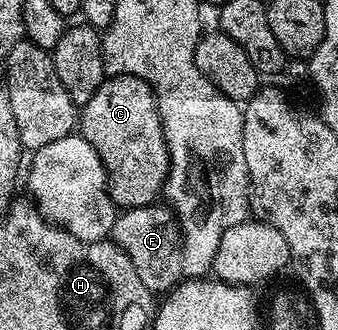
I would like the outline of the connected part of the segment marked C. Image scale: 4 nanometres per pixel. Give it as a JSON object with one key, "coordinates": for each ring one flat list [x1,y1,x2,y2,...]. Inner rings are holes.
{"coordinates":[[112,75,104,78,103,83,97,89,97,93,93,93,93,97,87,103,82,104,81,114,77,119,78,130,99,150,99,155,103,158,103,163,107,167,109,176,109,186,111,189,111,197,115,201,116,208,126,209,129,207,150,207,156,202,158,195,162,196,165,191,165,184,169,178,171,169,171,155,167,151,167,138,163,132,163,117,159,102,155,100,155,91,141,77,136,75]]}

